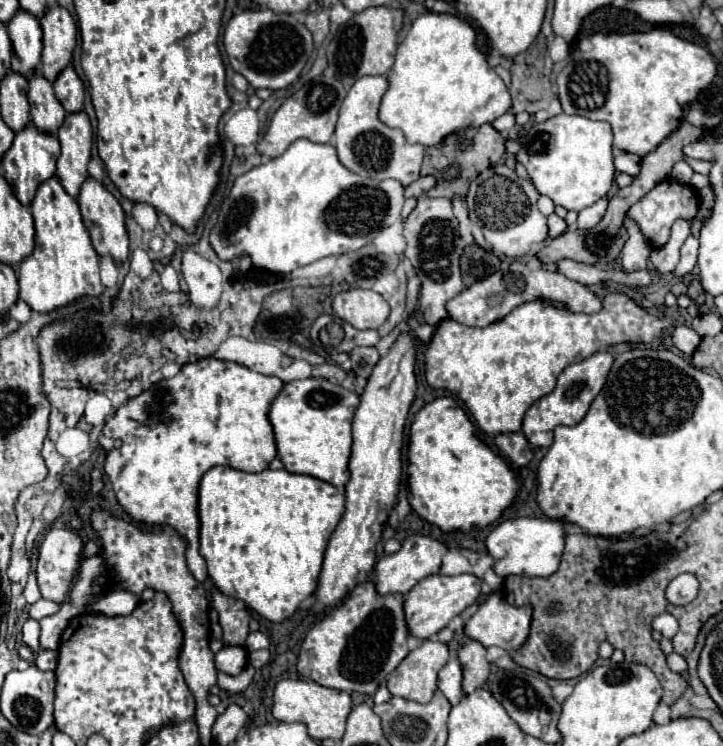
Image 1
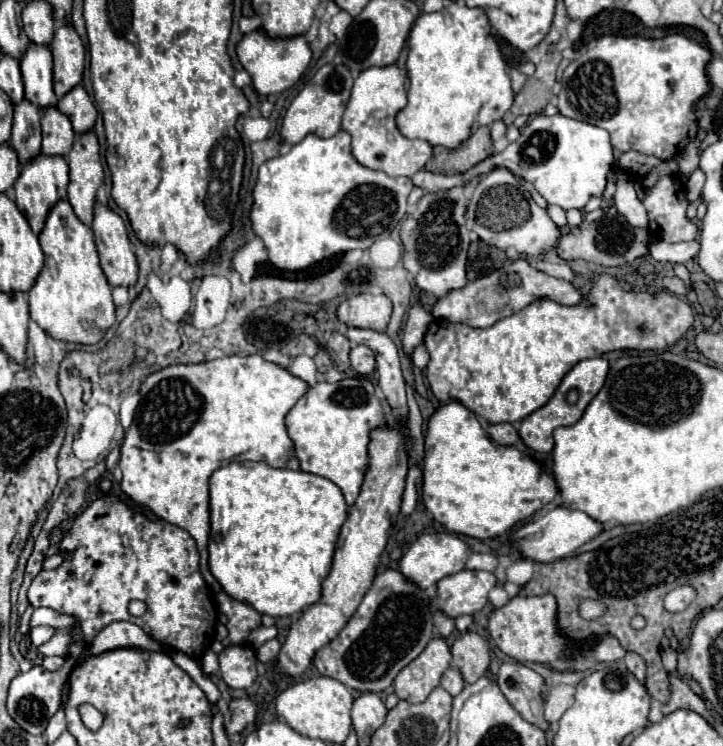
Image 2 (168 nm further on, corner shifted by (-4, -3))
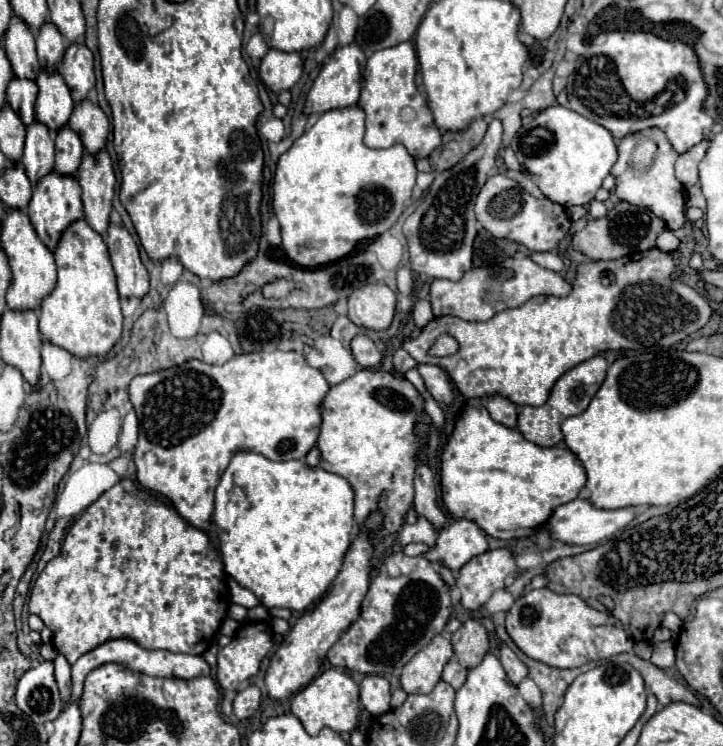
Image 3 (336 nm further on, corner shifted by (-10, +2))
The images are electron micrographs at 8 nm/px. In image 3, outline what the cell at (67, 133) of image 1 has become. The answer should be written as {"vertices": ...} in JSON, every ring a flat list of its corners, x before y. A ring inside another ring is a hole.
{"vertices":[[102,149,98,155,86,153,76,179,82,187,86,223,104,237,110,225,110,211,116,185,116,175,106,149]]}

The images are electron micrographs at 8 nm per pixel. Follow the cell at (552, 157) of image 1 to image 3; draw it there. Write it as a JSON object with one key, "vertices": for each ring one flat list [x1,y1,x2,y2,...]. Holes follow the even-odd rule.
{"vertices":[[562,105,540,111,534,121,524,127,532,129,520,131,512,141,512,147,522,169,532,177,544,197,564,207,588,205,618,157,610,131]]}

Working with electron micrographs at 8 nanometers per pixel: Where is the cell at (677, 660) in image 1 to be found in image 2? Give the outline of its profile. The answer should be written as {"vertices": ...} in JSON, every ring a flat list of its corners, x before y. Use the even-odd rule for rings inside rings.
{"vertices":[[666,646,666,648,662,650,662,662,664,662,664,668,666,668,668,672,674,672,674,670,676,670,676,664,678,664,678,652,672,650,670,646]]}

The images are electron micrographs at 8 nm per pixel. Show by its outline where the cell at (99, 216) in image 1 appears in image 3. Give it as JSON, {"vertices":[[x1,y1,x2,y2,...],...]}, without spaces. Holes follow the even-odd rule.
{"vertices":[[110,225,108,229,108,253,118,279,118,293,122,299,142,299,148,293,148,271,140,261,138,247,124,227]]}

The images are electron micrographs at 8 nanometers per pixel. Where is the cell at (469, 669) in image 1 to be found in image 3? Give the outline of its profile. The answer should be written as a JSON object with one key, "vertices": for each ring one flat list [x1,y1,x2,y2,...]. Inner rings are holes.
{"vertices":[[468,619,460,625,456,633,452,633,452,647,458,663,466,669,476,667,480,659,488,653,488,635,486,629,474,621]]}

